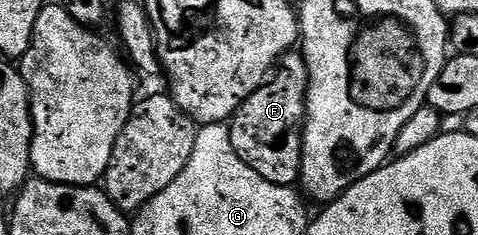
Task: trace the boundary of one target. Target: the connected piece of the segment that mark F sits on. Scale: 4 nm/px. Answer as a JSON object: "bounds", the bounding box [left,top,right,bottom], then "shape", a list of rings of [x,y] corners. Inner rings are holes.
{"bounds":[228,52,307,187],"shape":[[[289,52],[280,59],[275,73],[265,81],[264,85],[258,87],[232,115],[228,131],[230,140],[234,144],[234,152],[238,152],[241,160],[250,164],[250,168],[254,168],[258,176],[270,180],[270,184],[295,187],[300,181],[300,152],[304,133],[304,116],[307,112],[307,70],[304,56],[300,52]]]}

